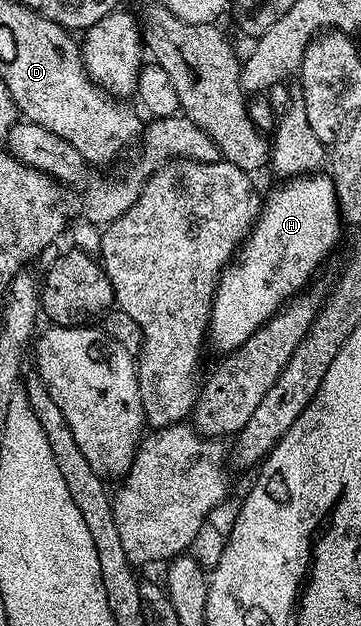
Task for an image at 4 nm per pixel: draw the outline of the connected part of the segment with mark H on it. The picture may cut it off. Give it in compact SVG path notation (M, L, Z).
M306 174L304 176L295 176L284 181L282 188L277 188L268 197L264 197L261 205L261 213L257 216L257 222L253 225L248 236L245 238L245 243L239 249L239 261L241 264L234 263L232 266L226 267L221 274L221 280L217 283L217 293L213 299L213 309L209 315L209 334L207 337L208 343L213 344L221 351L221 354L228 354L234 352L239 346L243 346L243 342L247 342L247 338L251 338L262 328L272 316L279 311L279 309L286 302L293 299L294 296L306 291L310 287L309 279L316 274L321 268L321 263L332 254L337 248L337 243L341 240L341 228L343 229L343 213L341 205L337 198L337 187L334 186L332 179L328 175L322 174Z

